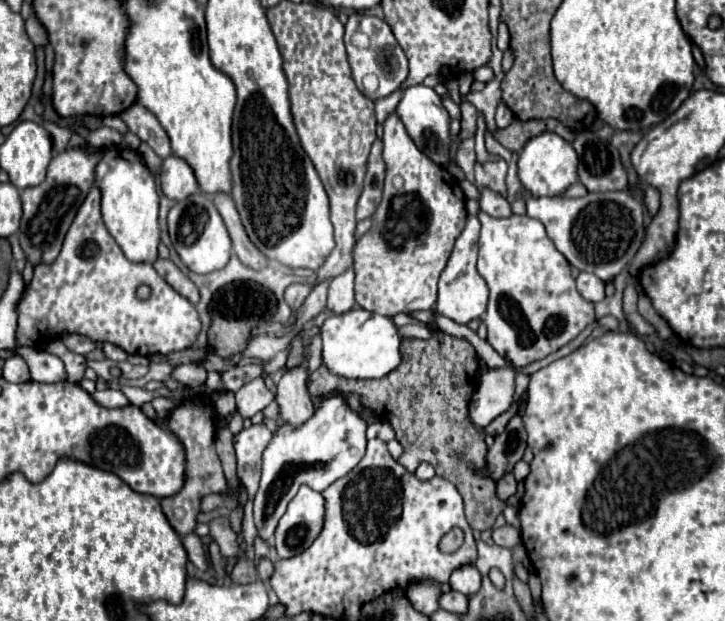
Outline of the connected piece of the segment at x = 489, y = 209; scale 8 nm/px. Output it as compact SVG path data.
M484 187L480 191L480 199L478 201L480 201L480 209L484 213L488 213L490 217L508 217L508 215L512 215L510 203L502 195L498 195L496 191L492 191L488 187Z

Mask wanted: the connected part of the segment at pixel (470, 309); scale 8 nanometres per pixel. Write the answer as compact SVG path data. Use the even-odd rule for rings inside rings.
M470 215L468 221L466 221L466 227L462 231L462 235L456 239L454 251L452 251L452 255L448 259L448 265L442 271L440 281L438 281L436 309L444 317L454 319L460 325L468 325L472 319L482 317L484 311L486 311L486 303L488 303L488 287L486 287L484 279L480 277L480 273L476 271L478 235L480 235L480 221L478 221L478 217Z

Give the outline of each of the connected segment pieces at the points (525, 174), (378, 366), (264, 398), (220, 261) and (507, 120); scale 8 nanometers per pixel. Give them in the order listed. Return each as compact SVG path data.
M548 131L532 137L524 145L524 149L520 151L520 157L518 157L520 183L522 183L524 191L528 191L536 197L564 195L566 189L578 181L576 169L578 169L578 155L576 155L572 143L568 143L566 139L562 139L556 133L548 133Z
M364 309L348 311L326 319L322 325L322 365L332 375L352 379L378 379L400 365L400 335L390 317L376 315Z
M262 377L250 379L236 391L238 413L242 419L250 419L258 411L264 411L274 401L274 393L264 385Z
M196 191L190 197L178 201L168 213L168 231L170 231L172 247L176 249L182 263L190 271L206 275L206 273L218 271L228 265L230 251L232 251L230 235L226 231L226 225L218 213L214 201L208 195Z
M500 101L498 107L496 107L496 123L498 123L498 127L504 129L504 127L508 127L512 121L514 121L512 111L508 111L508 107L504 107L504 103Z

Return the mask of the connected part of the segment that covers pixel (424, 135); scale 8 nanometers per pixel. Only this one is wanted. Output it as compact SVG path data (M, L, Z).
M426 85L410 87L404 93L400 105L396 107L396 113L400 115L408 135L412 137L416 147L422 153L426 153L436 165L448 167L448 163L450 163L450 147L452 147L452 139L450 139L450 115L446 111L446 107L442 105L440 95L434 89L426 87Z

